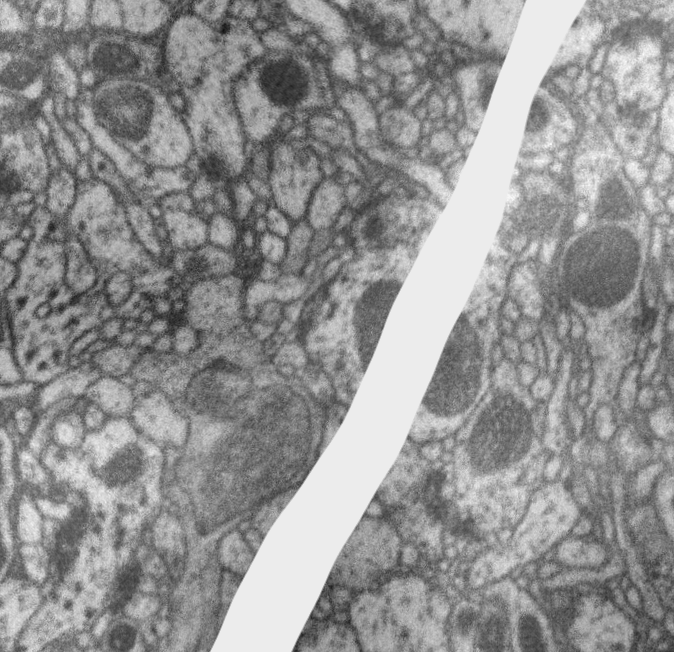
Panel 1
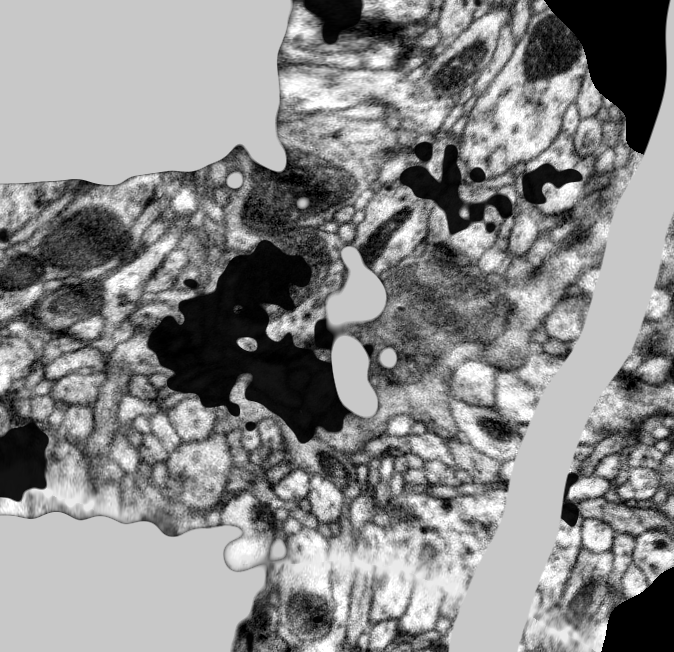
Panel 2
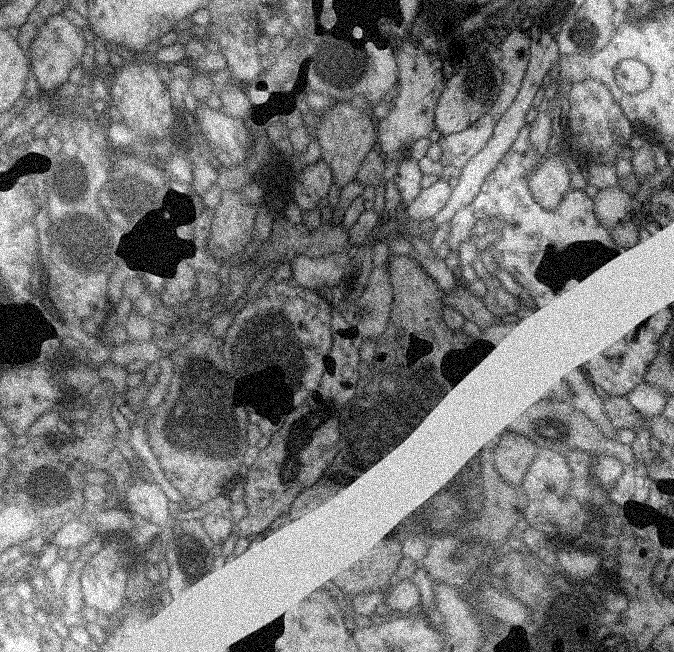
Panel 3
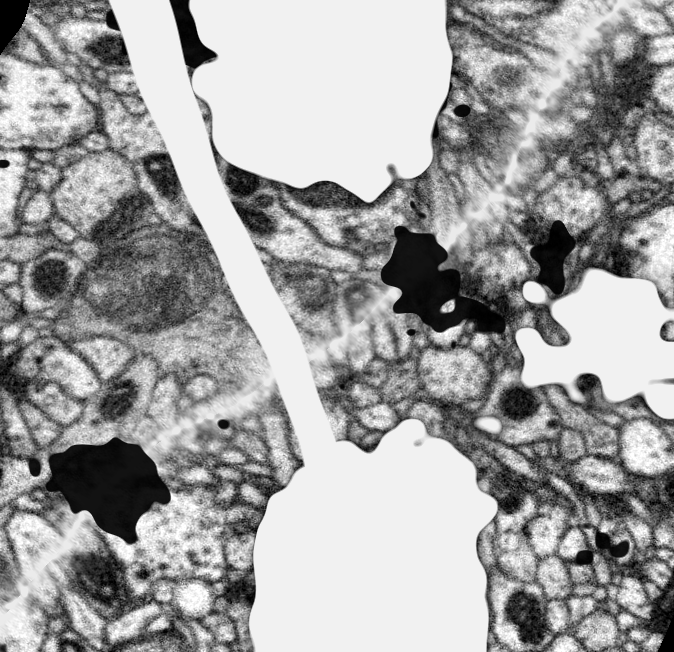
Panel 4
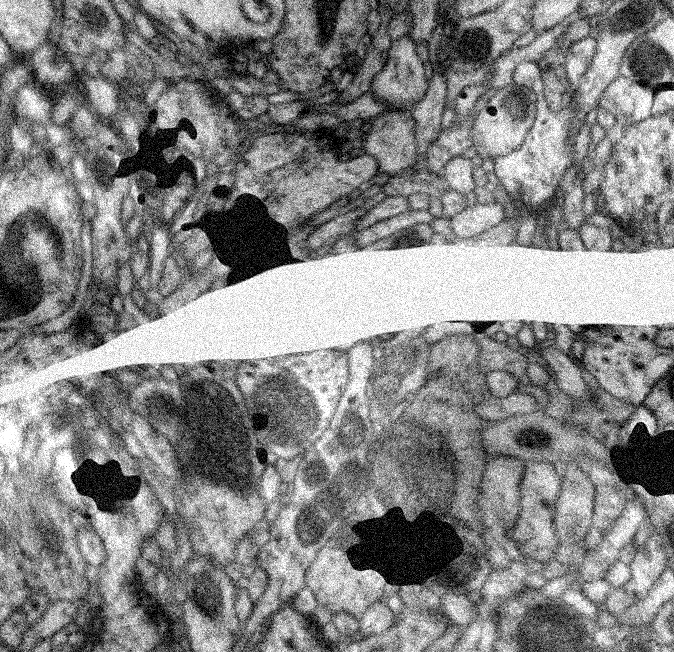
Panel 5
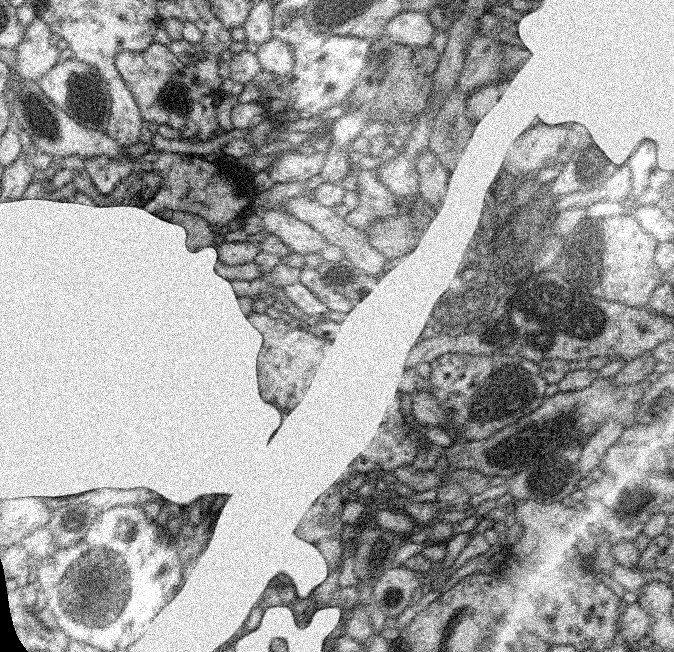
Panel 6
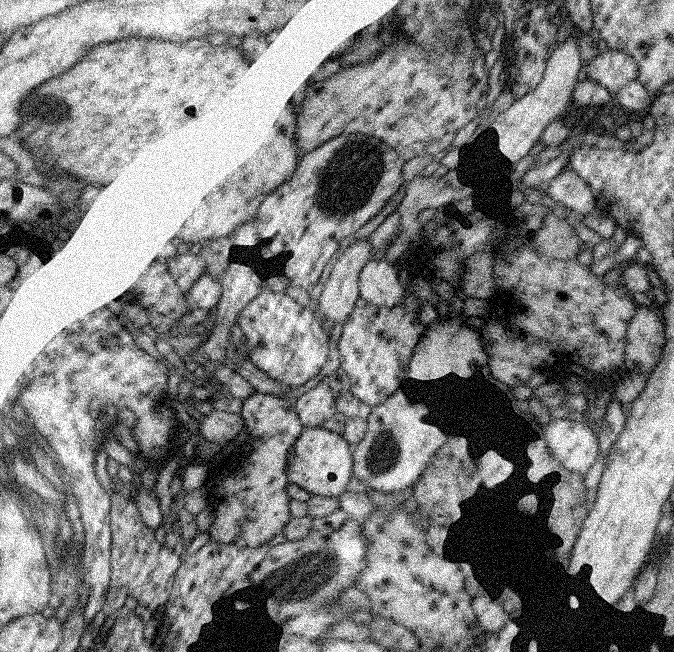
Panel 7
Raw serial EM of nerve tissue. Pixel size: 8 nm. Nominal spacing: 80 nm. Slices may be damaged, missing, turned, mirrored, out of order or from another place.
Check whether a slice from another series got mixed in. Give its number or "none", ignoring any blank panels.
7

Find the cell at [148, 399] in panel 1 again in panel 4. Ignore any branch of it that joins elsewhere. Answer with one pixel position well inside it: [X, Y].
[111, 355]

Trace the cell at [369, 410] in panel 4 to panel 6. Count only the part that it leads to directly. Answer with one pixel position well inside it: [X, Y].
[234, 254]

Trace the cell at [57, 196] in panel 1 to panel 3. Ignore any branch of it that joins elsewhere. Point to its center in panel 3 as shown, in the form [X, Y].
[550, 181]

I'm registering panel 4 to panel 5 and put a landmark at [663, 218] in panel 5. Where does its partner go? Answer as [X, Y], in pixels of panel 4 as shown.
[225, 623]

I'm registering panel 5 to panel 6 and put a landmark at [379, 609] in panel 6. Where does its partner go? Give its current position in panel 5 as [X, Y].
[102, 156]

